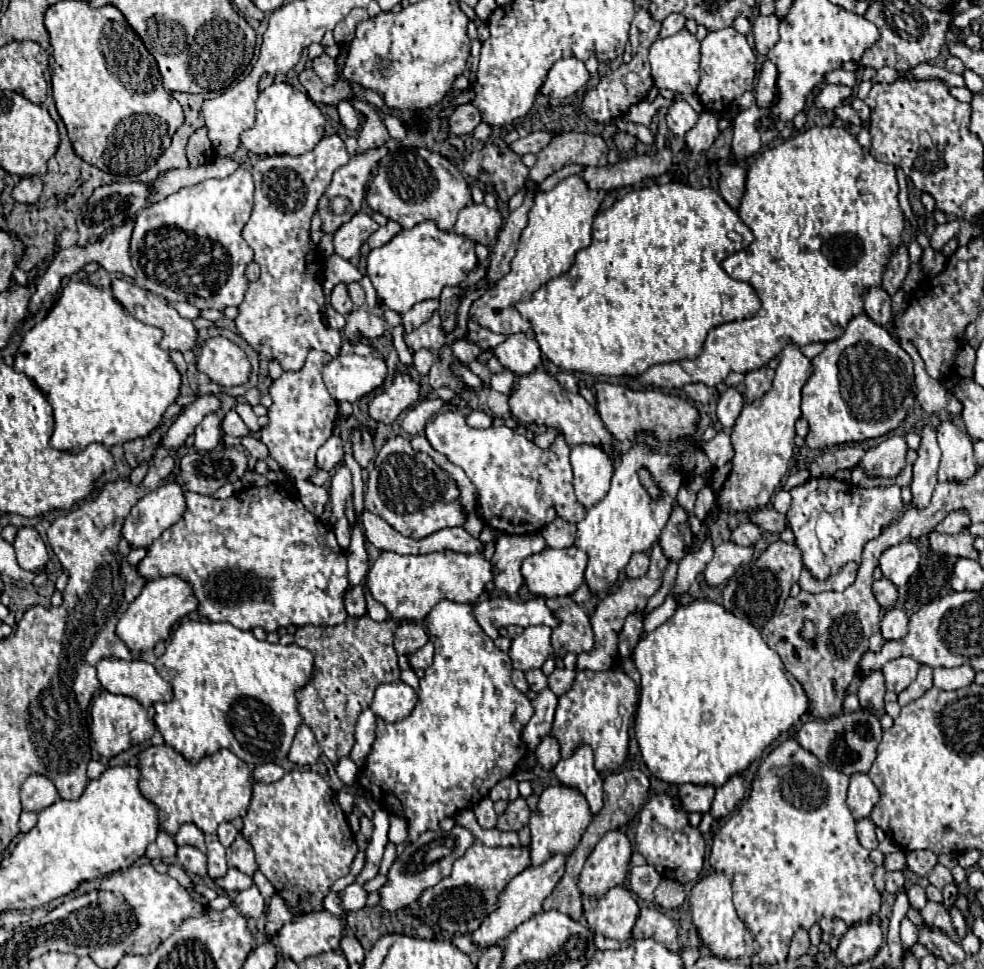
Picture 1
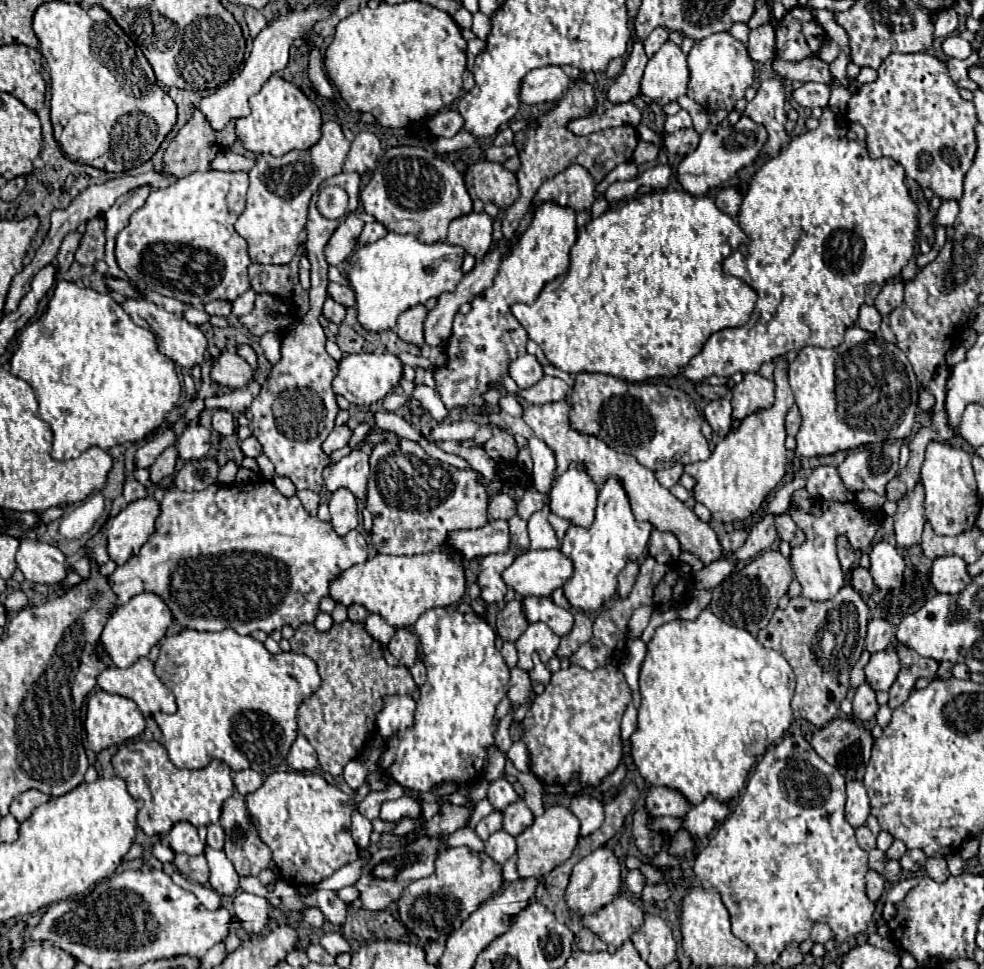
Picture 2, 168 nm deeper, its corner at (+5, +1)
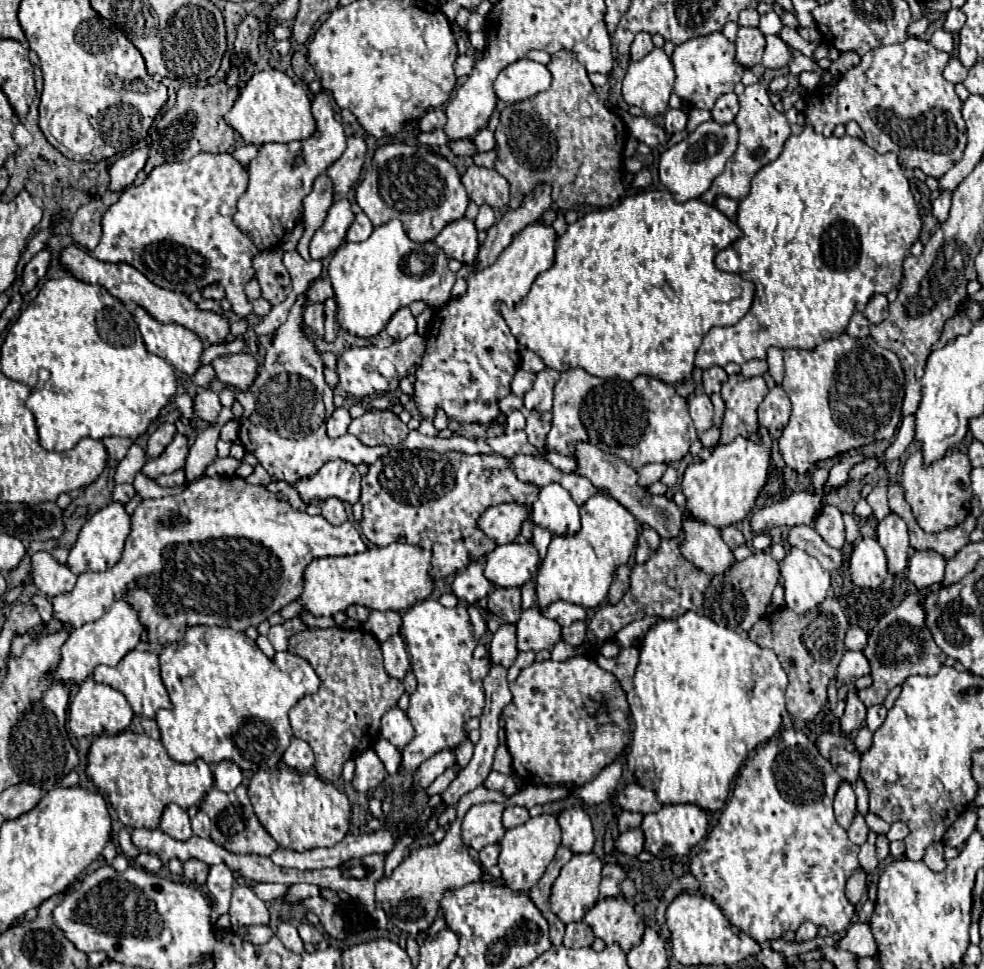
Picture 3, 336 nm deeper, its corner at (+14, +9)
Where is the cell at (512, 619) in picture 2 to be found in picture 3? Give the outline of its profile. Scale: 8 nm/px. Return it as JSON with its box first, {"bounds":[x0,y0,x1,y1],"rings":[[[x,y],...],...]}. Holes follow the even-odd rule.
{"bounds":[486,587,522,633],"rings":[[[496,587],[488,595],[488,617],[486,625],[492,633],[498,631],[500,625],[516,625],[522,615],[522,603],[520,603],[520,589],[502,589]]]}

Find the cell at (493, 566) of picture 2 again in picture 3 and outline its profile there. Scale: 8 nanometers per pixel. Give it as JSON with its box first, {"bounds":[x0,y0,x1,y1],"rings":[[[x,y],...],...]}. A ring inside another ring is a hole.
{"bounds":[452,561,492,603],"rings":[[[472,561],[464,571],[460,571],[452,583],[452,591],[458,599],[476,603],[488,595],[492,583],[484,577],[484,563]]]}

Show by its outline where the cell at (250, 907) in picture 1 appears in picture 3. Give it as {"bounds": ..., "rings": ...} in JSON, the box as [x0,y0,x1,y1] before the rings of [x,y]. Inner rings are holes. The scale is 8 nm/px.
{"bounds":[230,887,268,927],"rings":[[[236,887],[232,891],[230,921],[234,927],[242,925],[268,925],[268,909],[262,899],[250,887]]]}

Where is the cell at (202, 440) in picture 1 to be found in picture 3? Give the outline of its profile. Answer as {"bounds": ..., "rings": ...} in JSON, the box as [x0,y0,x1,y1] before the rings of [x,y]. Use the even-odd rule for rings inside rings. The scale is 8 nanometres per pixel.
{"bounds":[144,433,190,477],"rings":[[[176,433],[172,443],[164,449],[164,453],[156,459],[150,459],[146,465],[144,465],[144,473],[148,477],[158,477],[158,475],[164,475],[164,473],[172,473],[172,471],[178,471],[180,467],[184,467],[184,461],[186,461],[186,455],[190,451],[190,441],[188,441],[188,435],[182,435],[182,433]]]}

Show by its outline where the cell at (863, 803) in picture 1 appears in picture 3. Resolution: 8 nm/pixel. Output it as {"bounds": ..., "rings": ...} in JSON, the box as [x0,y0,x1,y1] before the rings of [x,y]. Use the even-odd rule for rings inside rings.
{"bounds":[834,781,856,829],"rings":[[[842,781],[838,787],[838,793],[834,797],[834,813],[836,813],[836,821],[844,829],[848,829],[856,815],[856,795],[848,781]]]}

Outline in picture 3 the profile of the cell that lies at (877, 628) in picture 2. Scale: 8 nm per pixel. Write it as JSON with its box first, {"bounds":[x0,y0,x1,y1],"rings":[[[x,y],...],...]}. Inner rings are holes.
{"bounds":[844,627,868,651],"rings":[[[850,627],[848,633],[846,633],[844,643],[846,643],[846,649],[862,651],[868,645],[868,631],[862,629],[862,627]]]}

